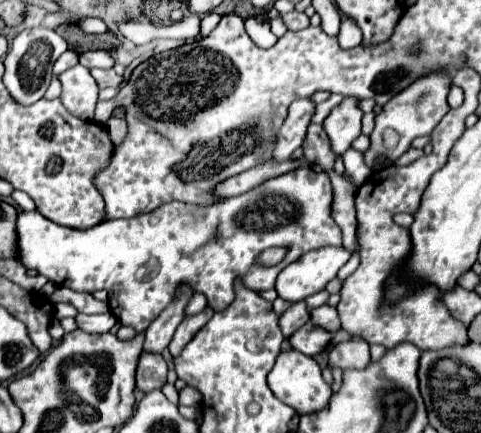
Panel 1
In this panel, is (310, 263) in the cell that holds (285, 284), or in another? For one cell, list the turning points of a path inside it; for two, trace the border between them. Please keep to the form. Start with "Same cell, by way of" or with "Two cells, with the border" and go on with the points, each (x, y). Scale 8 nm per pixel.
Same cell, by way of (283, 281)

